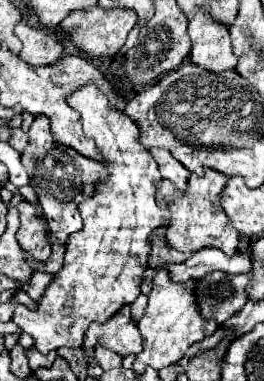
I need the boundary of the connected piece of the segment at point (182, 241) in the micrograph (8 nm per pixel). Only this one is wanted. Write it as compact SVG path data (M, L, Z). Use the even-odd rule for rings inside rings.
M204 168L204 174L190 174L188 178L188 188L184 192L176 192L176 184L170 184L170 180L160 180L160 196L164 204L170 208L170 226L166 230L166 240L172 248L180 252L192 252L200 250L204 246L220 248L228 256L232 256L238 248L238 232L230 228L228 216L224 216L220 208L220 194L224 192L224 182L228 182L226 176L212 168Z

